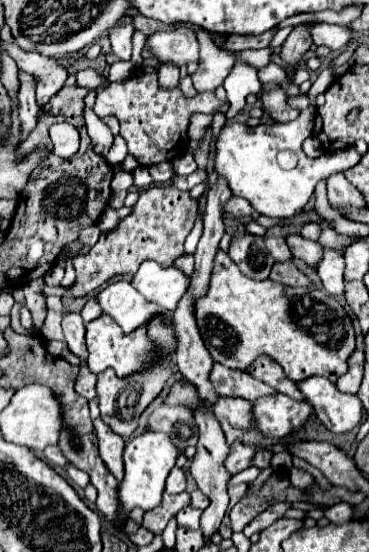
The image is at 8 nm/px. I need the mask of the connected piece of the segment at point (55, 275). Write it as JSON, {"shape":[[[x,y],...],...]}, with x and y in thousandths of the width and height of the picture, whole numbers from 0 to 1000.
{"shape":[[[149,480],[127,496],[122,496],[119,507],[127,516],[160,518],[173,498],[176,489],[157,480]]]}

